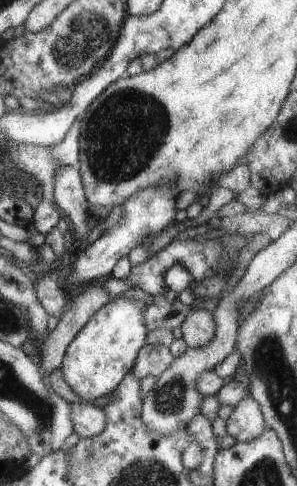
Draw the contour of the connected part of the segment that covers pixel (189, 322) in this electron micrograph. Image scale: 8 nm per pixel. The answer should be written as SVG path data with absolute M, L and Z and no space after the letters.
M192 310L181 324L182 339L187 348L207 348L215 336L215 318L209 310Z

